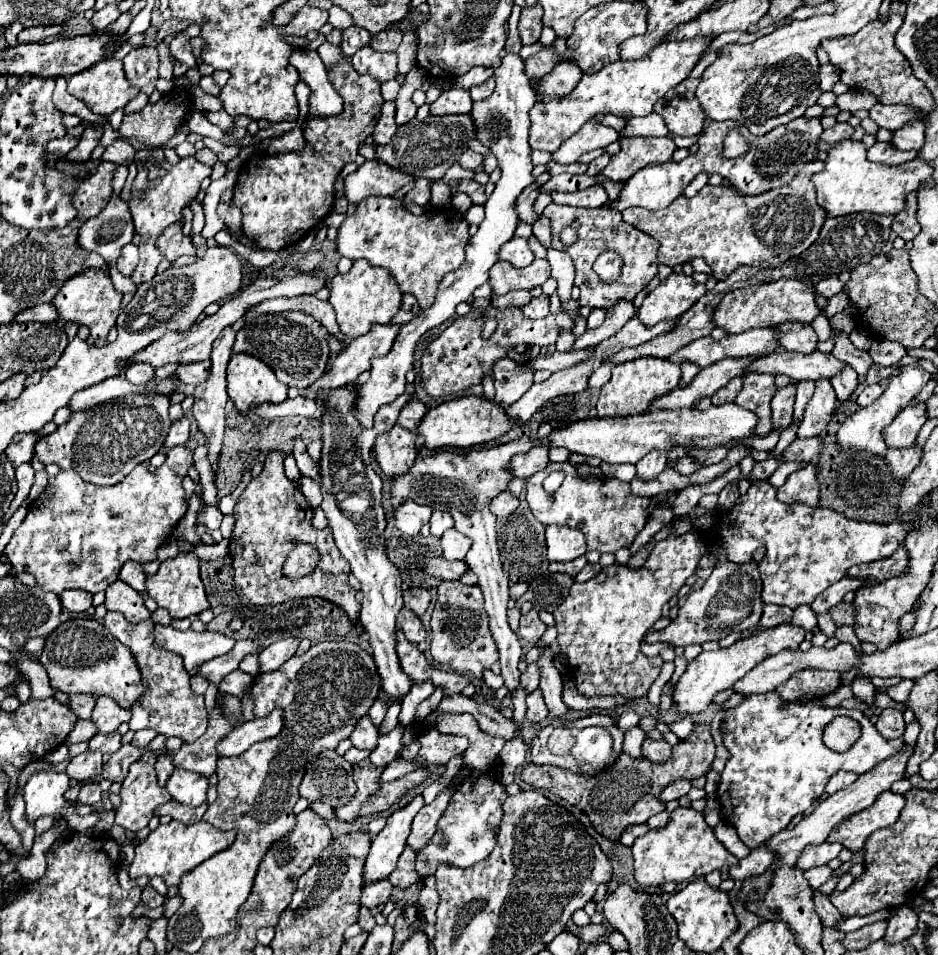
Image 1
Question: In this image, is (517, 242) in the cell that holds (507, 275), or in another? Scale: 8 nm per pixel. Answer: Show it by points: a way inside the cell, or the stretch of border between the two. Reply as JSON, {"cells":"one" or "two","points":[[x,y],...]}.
{"cells":"two","points":[[499,260],[510,262],[515,268],[524,268],[528,265],[531,265],[535,259]]}

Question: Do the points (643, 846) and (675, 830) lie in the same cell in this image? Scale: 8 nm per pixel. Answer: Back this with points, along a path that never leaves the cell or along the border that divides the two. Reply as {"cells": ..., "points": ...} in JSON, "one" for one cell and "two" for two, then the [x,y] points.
{"cells":"one","points":[[644,844]]}

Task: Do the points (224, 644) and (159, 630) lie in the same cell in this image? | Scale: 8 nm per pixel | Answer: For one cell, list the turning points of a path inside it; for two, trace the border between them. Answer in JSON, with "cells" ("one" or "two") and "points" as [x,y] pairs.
{"cells":"one","points":[[204,651]]}

